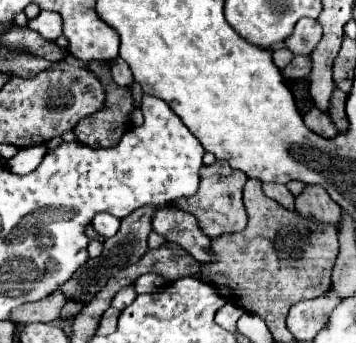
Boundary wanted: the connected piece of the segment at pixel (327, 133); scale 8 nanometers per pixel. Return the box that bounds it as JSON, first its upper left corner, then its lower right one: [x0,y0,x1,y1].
[304,107,338,139]

